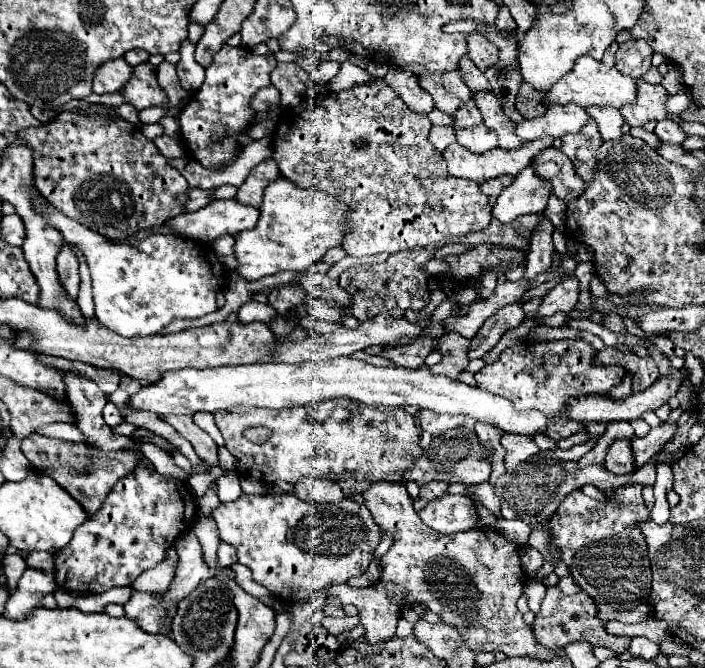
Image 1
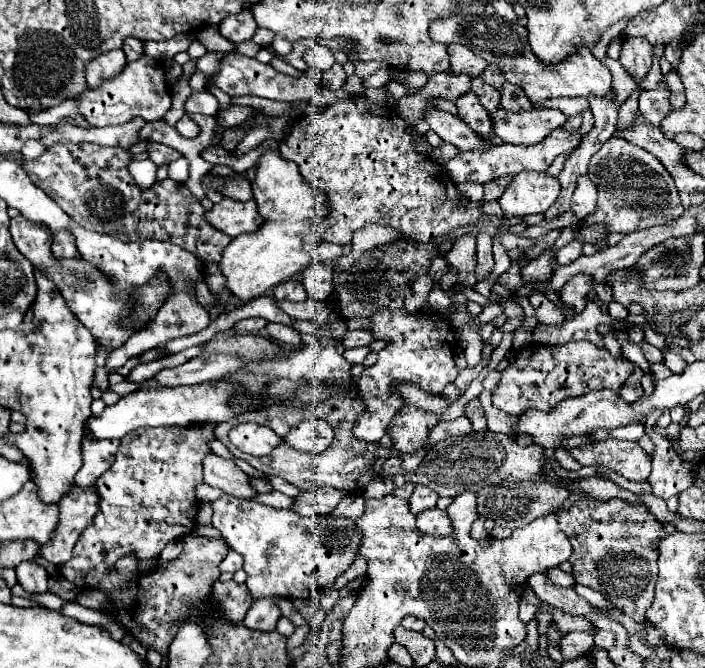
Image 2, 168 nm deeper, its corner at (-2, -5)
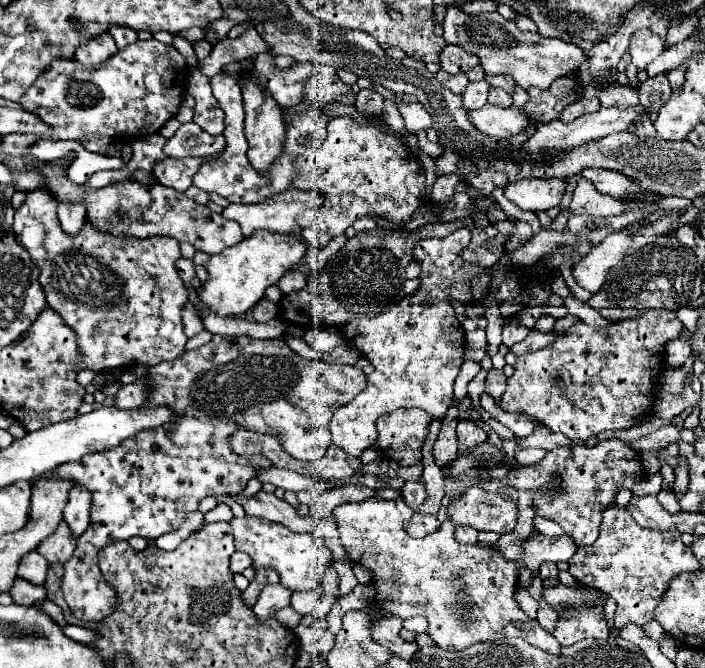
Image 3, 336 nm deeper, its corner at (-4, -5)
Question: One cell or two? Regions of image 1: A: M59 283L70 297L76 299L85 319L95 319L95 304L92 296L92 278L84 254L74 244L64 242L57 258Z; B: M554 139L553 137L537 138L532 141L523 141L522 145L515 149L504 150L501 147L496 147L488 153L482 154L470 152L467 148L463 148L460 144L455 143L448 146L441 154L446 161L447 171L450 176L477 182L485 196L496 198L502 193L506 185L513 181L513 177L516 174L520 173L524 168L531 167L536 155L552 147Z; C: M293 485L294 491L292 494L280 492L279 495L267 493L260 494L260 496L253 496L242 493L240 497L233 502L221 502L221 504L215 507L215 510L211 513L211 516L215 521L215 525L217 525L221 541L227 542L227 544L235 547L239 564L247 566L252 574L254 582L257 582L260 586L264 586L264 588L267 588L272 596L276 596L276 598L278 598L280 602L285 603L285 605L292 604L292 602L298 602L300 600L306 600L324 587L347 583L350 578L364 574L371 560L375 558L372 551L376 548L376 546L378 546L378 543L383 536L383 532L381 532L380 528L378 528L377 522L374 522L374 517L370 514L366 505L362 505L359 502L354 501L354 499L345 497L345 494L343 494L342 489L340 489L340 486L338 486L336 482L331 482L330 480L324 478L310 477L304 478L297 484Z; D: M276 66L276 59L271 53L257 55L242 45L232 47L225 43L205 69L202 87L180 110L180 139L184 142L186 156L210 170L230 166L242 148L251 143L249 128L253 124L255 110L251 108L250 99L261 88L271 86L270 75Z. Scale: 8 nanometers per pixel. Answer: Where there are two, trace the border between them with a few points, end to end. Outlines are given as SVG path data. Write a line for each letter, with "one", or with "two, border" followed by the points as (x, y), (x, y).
A: two, border (63, 243), (73, 251), (78, 261), (77, 273), (79, 275), (79, 283), (76, 298)
B: two, border (513, 176), (510, 174), (498, 175), (485, 179), (479, 185)
C: two, border (291, 494), (311, 502), (336, 502), (344, 496)
D: one

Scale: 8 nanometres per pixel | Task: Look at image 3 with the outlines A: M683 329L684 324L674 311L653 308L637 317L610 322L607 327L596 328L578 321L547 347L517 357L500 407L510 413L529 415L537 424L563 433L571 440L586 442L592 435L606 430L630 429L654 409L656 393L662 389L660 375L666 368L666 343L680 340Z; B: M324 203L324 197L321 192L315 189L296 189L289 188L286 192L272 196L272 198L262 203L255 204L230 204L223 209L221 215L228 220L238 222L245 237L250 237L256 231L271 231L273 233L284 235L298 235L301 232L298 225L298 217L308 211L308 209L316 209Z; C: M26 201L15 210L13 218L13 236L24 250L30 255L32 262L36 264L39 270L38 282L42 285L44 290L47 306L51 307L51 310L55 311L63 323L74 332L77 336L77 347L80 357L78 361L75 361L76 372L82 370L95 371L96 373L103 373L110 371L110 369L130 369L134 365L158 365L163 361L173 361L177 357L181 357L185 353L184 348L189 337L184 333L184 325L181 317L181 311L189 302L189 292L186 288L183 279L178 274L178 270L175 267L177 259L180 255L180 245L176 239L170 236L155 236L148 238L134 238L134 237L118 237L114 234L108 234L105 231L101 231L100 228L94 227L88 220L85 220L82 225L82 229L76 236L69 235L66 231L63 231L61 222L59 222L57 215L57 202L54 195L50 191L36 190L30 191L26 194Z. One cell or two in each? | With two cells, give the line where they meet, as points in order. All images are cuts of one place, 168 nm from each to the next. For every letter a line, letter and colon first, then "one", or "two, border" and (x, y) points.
A: one
B: one
C: one

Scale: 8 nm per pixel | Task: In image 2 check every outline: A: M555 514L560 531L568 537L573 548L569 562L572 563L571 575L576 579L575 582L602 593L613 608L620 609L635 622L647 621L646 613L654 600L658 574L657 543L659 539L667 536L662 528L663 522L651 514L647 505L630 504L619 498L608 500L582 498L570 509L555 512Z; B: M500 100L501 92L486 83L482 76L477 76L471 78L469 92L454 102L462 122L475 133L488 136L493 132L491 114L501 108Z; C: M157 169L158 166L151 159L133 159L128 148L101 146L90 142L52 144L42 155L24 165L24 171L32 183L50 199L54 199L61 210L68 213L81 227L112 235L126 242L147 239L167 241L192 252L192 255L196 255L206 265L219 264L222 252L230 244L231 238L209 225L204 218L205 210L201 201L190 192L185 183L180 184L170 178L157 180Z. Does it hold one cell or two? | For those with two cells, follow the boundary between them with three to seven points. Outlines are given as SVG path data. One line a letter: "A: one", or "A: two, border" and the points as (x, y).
A: one
B: two, border (470, 89), (479, 102), (491, 113)
C: two, border (133, 159), (127, 165), (127, 169), (133, 180), (140, 187), (148, 188), (156, 179)

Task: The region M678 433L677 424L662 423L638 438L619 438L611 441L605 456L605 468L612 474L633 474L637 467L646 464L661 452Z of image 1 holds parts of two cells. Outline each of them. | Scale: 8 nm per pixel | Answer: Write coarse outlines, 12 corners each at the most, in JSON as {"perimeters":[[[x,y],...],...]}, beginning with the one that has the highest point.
{"perimeters":[[[662,423],[644,437],[633,437],[635,466],[672,442],[677,424]],[[632,439],[611,441],[605,468],[612,474],[633,474]]]}

